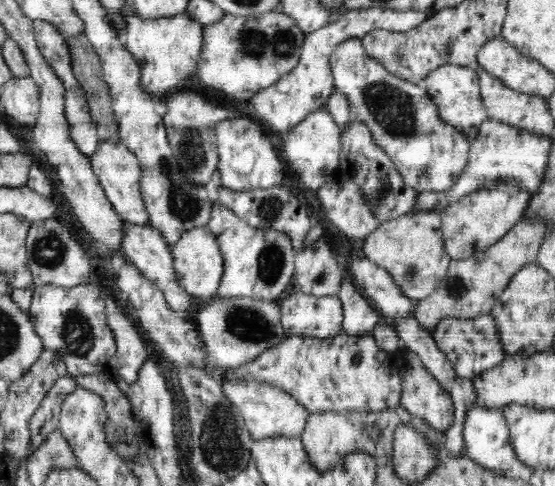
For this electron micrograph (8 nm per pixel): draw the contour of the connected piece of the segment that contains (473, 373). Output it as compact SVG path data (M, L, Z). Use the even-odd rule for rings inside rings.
M491 312L482 313L473 319L457 319L448 317L442 319L433 332L433 338L438 347L446 354L447 360L454 366L460 378L475 378L479 373L496 367L507 357L503 343L501 343L498 322Z

